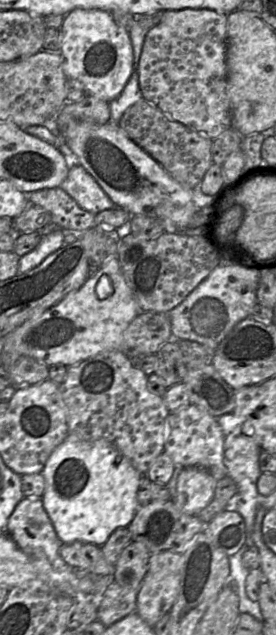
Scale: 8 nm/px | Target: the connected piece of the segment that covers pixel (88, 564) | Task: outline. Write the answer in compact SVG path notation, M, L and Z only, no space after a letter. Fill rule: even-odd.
M75 541L62 544L59 549L61 558L78 572L90 572L96 575L114 575L115 566L109 564L103 556L101 547L87 542Z

